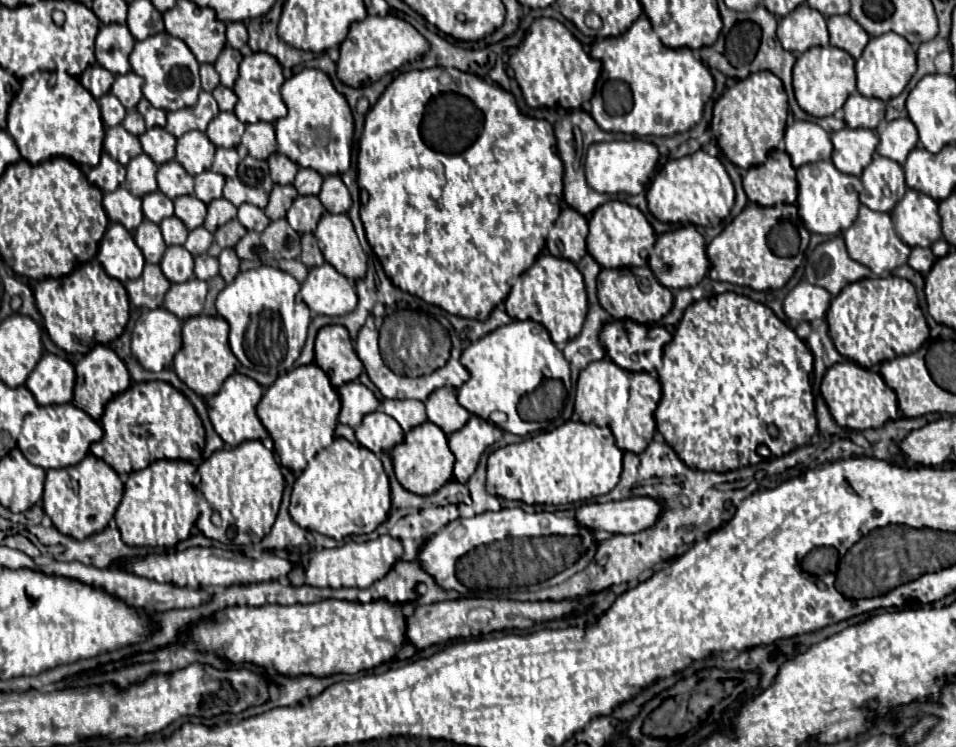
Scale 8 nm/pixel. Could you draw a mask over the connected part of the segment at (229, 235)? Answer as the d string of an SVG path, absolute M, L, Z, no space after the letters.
M229 220L225 226L219 226L215 230L215 242L221 248L233 248L243 236L245 236L245 226L239 220Z

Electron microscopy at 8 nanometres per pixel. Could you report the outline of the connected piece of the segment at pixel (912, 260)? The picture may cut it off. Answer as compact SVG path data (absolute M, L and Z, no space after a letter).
M911 248L911 256L909 256L909 266L913 270L917 270L919 274L927 274L931 270L935 262L935 256L929 248Z

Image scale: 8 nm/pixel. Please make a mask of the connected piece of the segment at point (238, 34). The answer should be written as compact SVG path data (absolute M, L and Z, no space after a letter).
M229 22L227 24L227 44L233 48L241 48L247 44L247 28L243 22Z

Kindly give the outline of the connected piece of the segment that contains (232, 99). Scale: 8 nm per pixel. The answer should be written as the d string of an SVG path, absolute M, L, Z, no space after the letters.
M219 84L211 94L217 100L217 104L219 104L221 110L233 110L233 106L237 102L237 96L235 96L235 92L231 88L225 88L225 86Z

